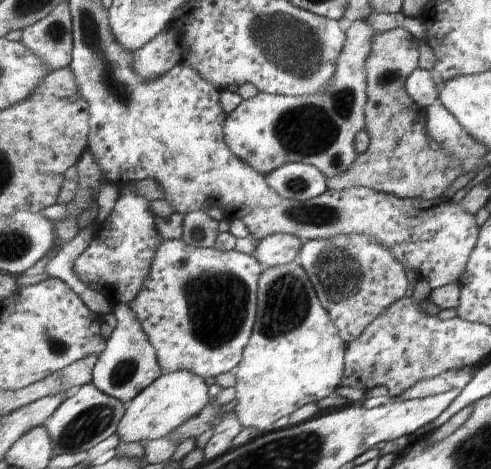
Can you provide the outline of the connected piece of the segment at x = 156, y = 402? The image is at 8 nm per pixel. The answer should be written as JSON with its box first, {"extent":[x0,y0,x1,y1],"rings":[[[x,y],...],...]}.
{"extent":[117,370,209,442],"rings":[[[187,370],[159,376],[141,394],[130,400],[124,419],[119,423],[117,436],[123,442],[146,442],[161,439],[183,427],[209,404],[207,384],[203,377]]]}

